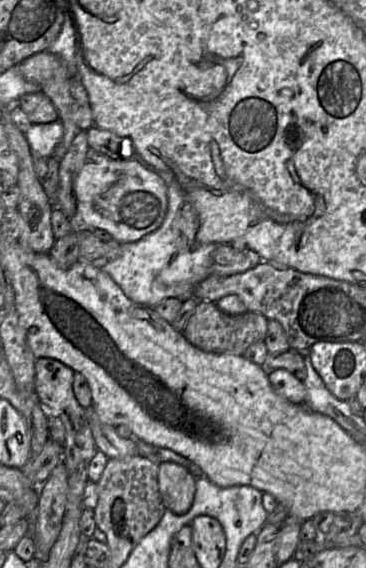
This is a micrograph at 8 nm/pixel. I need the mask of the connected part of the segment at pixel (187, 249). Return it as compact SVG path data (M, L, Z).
M164 177L167 185L168 209L162 225L135 242L121 245L121 255L101 269L109 274L133 302L154 308L168 298L186 301L193 298L195 286L211 274L212 254L220 243L192 250L200 218L184 190L173 177Z

